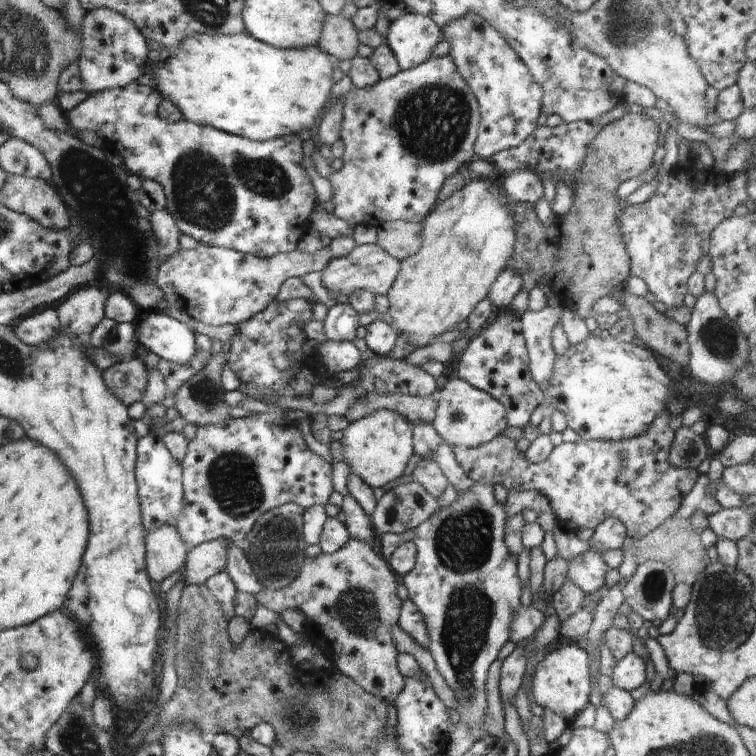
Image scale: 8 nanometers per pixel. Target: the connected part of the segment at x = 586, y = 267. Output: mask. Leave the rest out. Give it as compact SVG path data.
M628 112L622 118L606 124L586 146L584 166L575 175L575 182L571 185L570 208L565 214L556 215L550 226L544 226L538 220L534 205L508 200L509 214L514 220L515 248L506 269L515 271L521 277L524 291L530 292L541 281L546 282L559 298L559 304L584 320L593 316L592 307L597 300L621 291L631 276L631 259L619 228L619 216L625 205L616 191L623 182L641 176L653 166L658 136L657 124L646 113Z

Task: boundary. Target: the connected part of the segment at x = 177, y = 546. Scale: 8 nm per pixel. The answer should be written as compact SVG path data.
M163 525L145 536L146 571L151 580L168 584L184 571L187 551L174 525Z

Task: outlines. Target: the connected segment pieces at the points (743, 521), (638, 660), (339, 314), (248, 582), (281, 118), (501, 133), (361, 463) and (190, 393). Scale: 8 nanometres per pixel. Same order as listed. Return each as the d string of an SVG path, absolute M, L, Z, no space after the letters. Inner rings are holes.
M722 508L708 515L707 522L716 537L728 538L733 542L752 537L754 516L742 508Z
M632 651L628 652L618 660L612 672L612 681L619 690L636 690L646 682L646 660Z
M343 300L342 303L337 303L329 309L323 323L324 334L328 341L353 341L359 328L359 315L349 303Z
M234 544L229 545L229 554L225 570L234 582L235 588L240 593L258 595L263 589L266 589L260 583L260 580L257 580L250 562L246 559L240 546L235 546Z
M246 32L193 35L184 38L174 53L156 58L156 88L164 99L170 100L182 112L184 119L192 123L246 136L253 141L268 141L311 129L322 109L328 111L332 101L330 92L335 84L332 72L337 66L330 63L328 55L320 46L279 49L252 38Z
M478 14L452 20L441 32L442 40L450 44L448 56L456 64L456 72L464 78L479 104L481 117L474 143L475 158L490 161L496 152L521 145L538 126L544 94L526 64L508 41Z
M381 409L350 423L340 442L344 446L344 462L370 488L383 488L404 475L413 452L413 424L399 413Z
M222 352L210 356L208 363L198 372L190 381L182 384L173 394L172 397L176 401L175 408L180 416L186 419L186 423L192 423L196 426L220 425L226 424L230 419L230 406L224 403L224 388L221 384L221 373L227 356Z

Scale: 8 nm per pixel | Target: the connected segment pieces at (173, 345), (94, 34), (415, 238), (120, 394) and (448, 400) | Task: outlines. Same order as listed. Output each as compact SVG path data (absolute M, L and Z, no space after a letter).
M162 309L152 312L144 322L136 325L136 328L138 343L167 362L185 366L192 361L198 351L195 332L186 324L167 316Z
M94 8L85 14L81 36L82 51L78 64L84 94L125 88L143 75L148 46L144 36L124 16L108 8Z
M396 220L382 224L377 232L377 243L387 254L402 262L414 256L422 247L421 223Z
M135 355L133 359L118 361L101 374L108 391L128 408L144 397L147 372L145 364Z
M453 374L440 390L438 404L432 424L438 435L450 447L477 448L502 435L507 427L505 409L498 400Z

